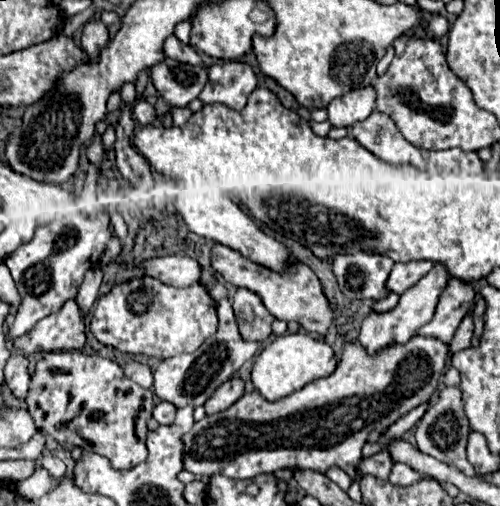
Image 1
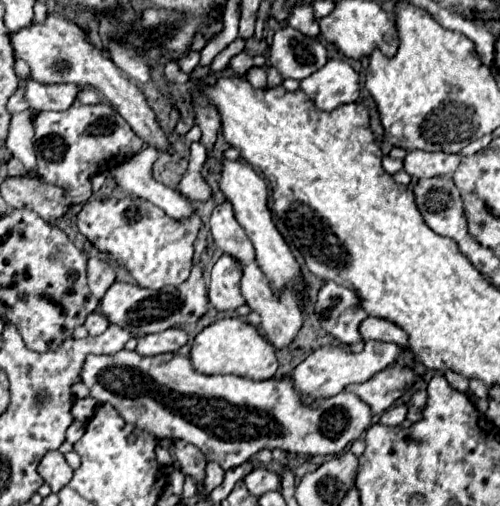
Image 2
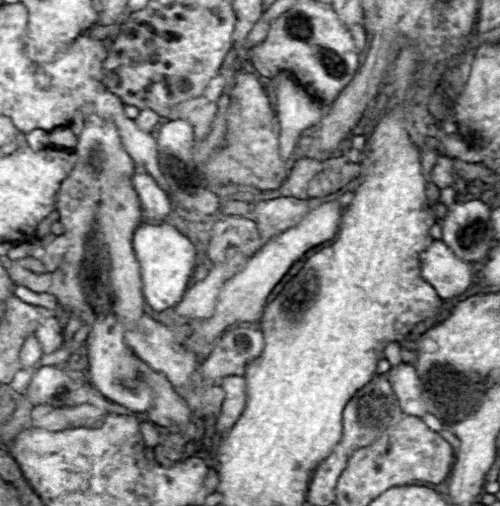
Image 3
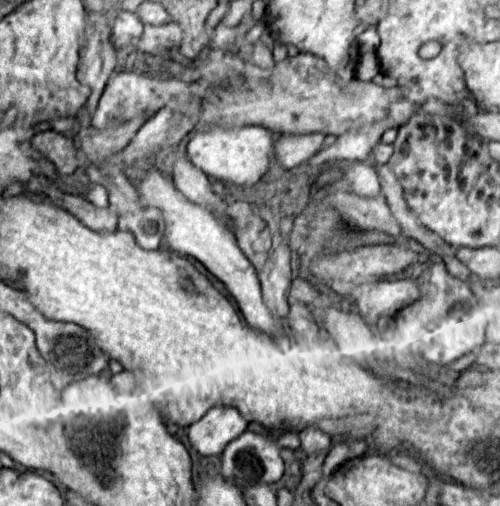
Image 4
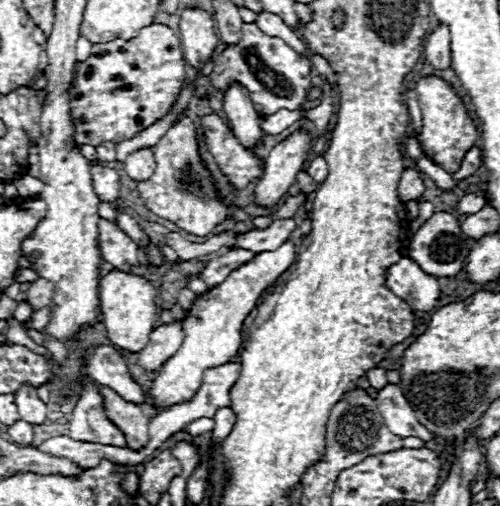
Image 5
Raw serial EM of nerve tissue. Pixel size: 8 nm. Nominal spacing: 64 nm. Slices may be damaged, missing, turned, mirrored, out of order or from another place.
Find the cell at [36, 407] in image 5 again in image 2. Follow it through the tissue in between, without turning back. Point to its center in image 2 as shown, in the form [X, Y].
[259, 481]

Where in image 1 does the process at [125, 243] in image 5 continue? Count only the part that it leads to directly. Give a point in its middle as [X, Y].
[230, 391]

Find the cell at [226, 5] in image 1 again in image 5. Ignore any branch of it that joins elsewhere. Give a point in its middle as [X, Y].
[490, 257]

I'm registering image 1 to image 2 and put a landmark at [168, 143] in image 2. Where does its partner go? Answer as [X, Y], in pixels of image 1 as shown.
[133, 217]

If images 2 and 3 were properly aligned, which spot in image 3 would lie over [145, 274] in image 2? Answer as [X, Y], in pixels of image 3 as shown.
[208, 153]

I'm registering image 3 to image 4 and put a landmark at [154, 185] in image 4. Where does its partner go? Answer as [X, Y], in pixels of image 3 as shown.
[199, 342]

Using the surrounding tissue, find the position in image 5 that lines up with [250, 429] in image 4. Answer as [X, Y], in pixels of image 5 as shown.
[406, 251]

